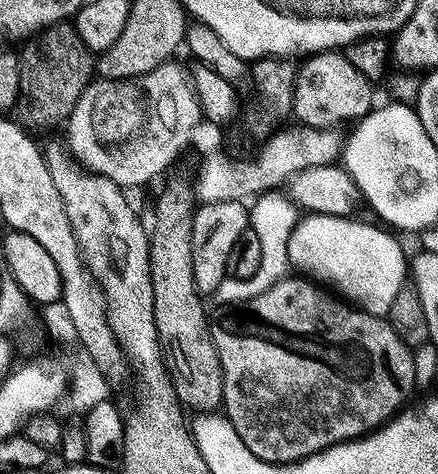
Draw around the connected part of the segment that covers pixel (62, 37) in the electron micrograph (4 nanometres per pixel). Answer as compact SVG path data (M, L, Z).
M71 22L53 23L51 27L31 36L19 52L20 92L18 122L25 129L32 127L56 127L67 124L78 97L89 90L88 87L88 46L76 32Z

